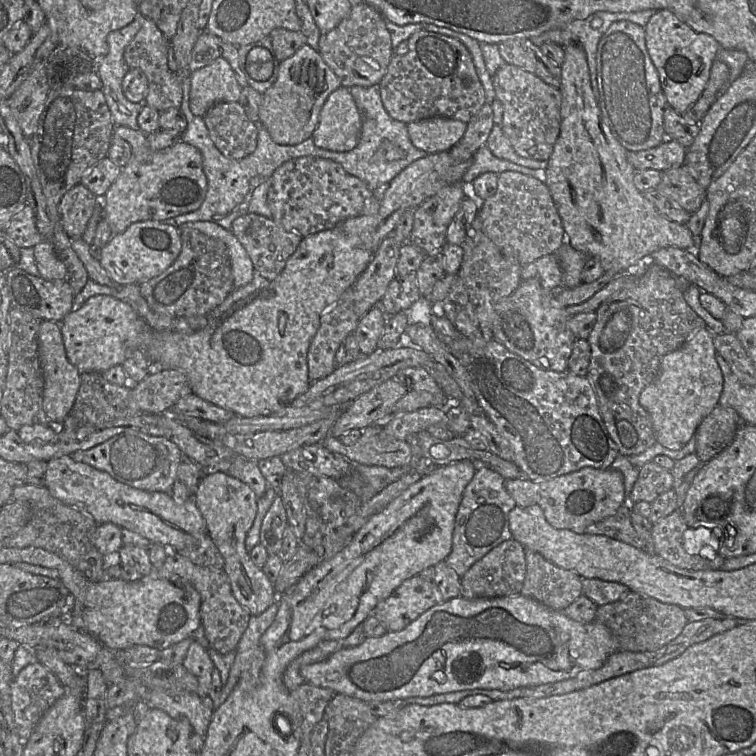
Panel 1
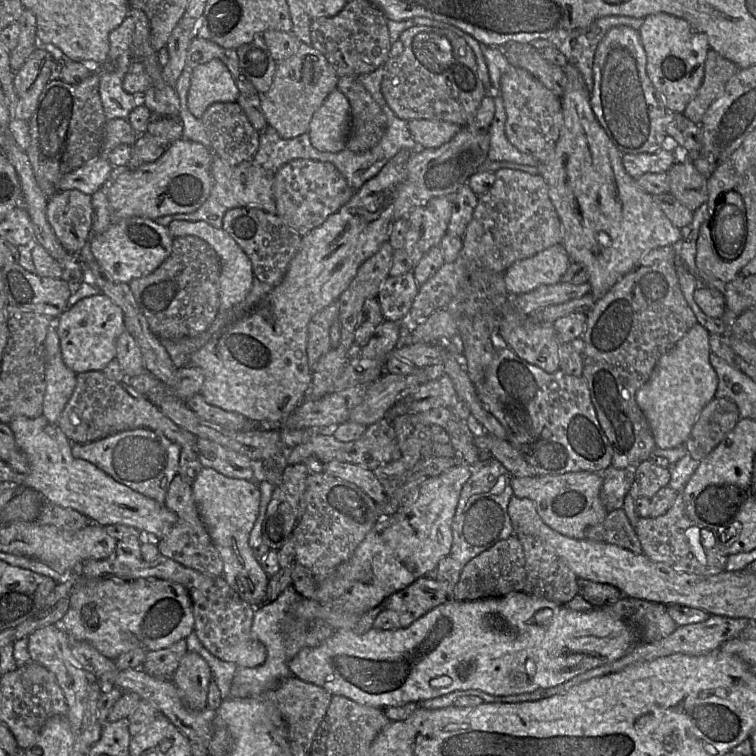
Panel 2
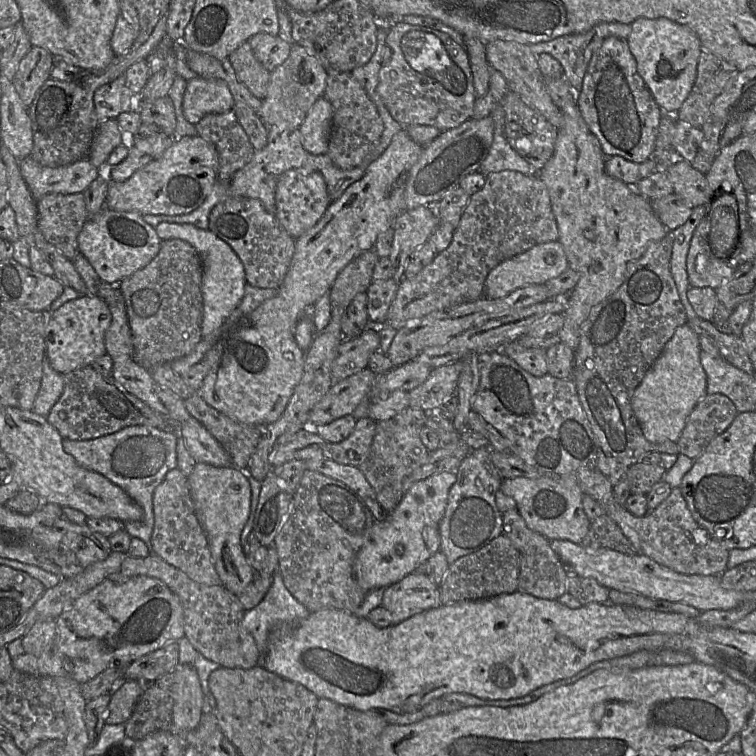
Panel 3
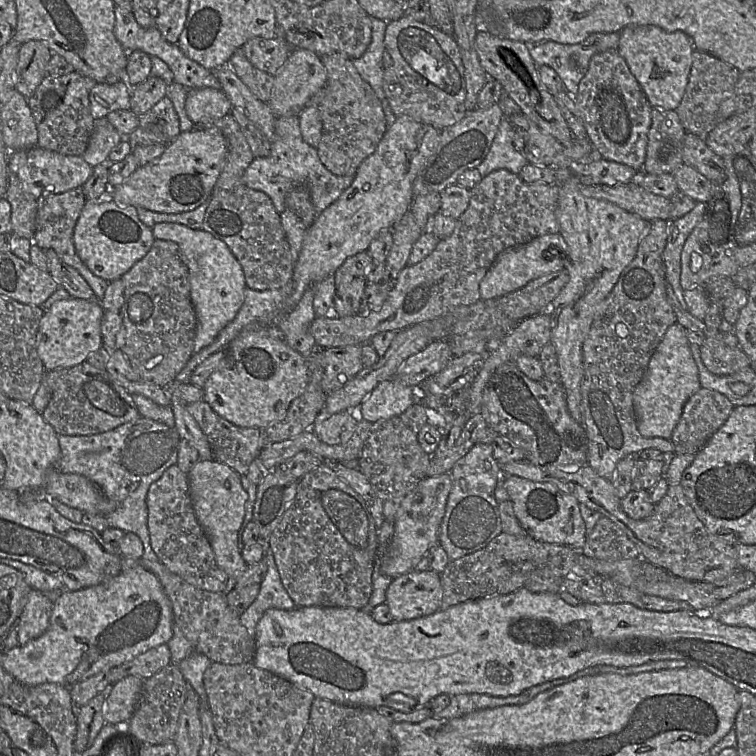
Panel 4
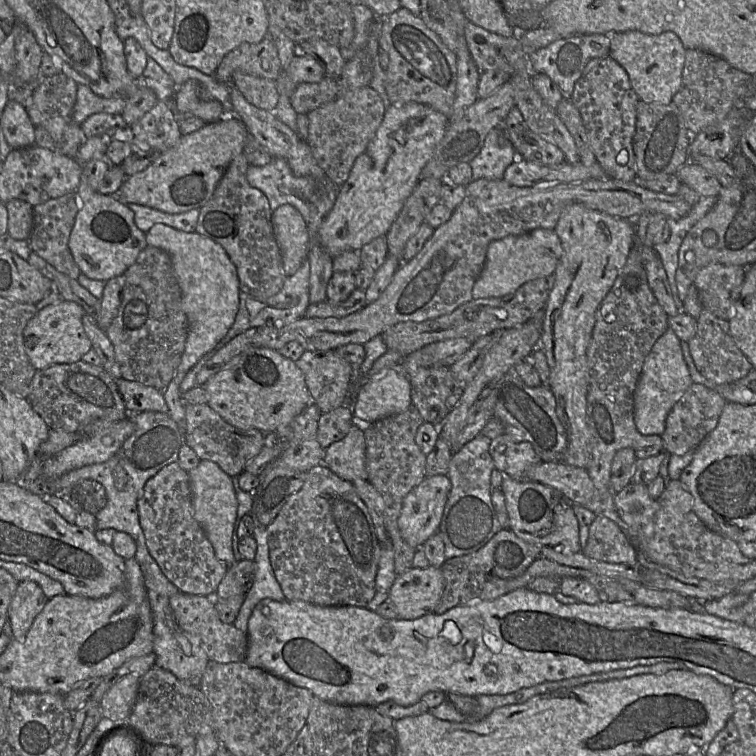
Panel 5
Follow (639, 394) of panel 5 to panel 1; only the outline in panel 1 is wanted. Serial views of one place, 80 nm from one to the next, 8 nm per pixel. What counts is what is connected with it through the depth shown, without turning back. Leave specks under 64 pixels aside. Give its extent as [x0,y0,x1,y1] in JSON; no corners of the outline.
[639,329,723,449]

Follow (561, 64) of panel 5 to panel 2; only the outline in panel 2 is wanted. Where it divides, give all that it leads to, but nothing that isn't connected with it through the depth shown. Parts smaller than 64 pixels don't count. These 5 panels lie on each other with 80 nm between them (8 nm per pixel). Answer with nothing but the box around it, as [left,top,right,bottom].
[530,16,644,92]

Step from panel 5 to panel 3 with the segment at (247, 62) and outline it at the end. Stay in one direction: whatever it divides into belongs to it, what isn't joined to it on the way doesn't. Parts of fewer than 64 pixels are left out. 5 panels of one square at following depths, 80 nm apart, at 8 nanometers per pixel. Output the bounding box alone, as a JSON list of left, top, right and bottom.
[248,33,291,72]

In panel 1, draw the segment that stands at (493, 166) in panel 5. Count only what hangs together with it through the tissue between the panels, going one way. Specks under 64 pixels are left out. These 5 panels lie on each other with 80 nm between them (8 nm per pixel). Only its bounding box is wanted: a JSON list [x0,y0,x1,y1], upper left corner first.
[486,99,547,169]

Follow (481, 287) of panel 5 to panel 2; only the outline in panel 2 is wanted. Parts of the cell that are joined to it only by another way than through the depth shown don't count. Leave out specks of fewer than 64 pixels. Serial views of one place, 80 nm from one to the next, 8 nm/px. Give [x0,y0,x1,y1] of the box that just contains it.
[503,244,570,295]

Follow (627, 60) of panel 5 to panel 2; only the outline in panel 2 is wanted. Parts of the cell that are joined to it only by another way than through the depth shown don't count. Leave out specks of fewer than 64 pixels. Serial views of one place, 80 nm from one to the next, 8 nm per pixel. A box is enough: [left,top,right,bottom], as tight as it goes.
[638,13,710,113]

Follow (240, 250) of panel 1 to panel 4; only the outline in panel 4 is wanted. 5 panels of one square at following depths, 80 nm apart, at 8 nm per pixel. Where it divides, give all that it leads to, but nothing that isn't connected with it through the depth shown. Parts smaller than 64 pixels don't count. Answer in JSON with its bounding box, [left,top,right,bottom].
[152,222,246,354]

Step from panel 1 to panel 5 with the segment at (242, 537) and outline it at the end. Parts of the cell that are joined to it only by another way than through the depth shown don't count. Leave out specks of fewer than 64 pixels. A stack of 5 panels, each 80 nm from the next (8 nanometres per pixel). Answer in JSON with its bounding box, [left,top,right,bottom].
[188,460,238,566]

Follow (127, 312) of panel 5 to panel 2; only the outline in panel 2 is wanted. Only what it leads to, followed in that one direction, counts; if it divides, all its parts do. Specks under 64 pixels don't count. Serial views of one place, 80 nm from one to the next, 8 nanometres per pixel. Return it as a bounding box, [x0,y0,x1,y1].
[128,236,221,340]

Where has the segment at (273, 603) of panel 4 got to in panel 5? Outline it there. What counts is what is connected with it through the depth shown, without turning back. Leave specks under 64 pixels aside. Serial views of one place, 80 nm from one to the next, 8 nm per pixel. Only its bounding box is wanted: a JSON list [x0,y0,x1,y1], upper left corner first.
[233,517,286,634]

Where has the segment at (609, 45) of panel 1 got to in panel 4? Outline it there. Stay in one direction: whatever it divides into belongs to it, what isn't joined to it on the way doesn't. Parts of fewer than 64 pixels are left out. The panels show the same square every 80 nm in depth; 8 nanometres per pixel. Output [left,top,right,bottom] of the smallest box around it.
[574,49,653,174]

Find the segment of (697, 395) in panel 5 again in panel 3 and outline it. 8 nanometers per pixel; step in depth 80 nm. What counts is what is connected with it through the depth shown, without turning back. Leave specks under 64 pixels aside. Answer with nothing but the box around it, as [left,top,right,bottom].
[677,393,737,461]

